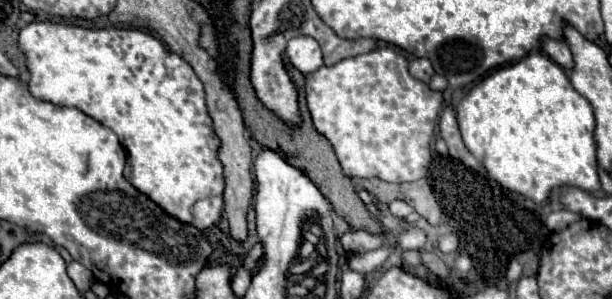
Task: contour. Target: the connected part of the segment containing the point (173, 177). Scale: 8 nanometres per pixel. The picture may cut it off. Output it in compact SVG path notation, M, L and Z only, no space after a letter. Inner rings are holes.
M34 21L34 23L28 23L22 31L20 31L20 37L18 37L18 49L22 51L24 55L24 63L28 67L28 73L30 73L30 81L28 81L28 89L30 93L40 99L40 101L48 101L48 103L54 103L54 105L60 105L60 107L78 107L80 111L84 111L86 115L90 115L92 119L100 121L102 125L106 125L108 129L112 129L122 147L126 149L126 167L124 167L124 177L128 183L132 183L140 193L144 193L150 201L154 201L160 209L164 209L170 217L182 221L182 223L188 223L188 225L194 225L196 229L208 229L212 227L218 219L220 219L220 211L222 211L222 191L224 191L224 177L222 177L222 165L216 157L216 151L220 147L220 141L218 137L214 135L214 129L212 129L212 119L208 117L208 111L206 111L206 105L204 105L204 89L202 89L202 83L198 81L194 69L188 65L186 59L182 59L178 53L172 53L172 51L166 51L164 45L152 37L150 33L146 31L140 31L140 29L118 29L118 27L108 27L108 29L84 29L84 27L74 27L74 25L64 25L64 23L52 23L52 21Z

